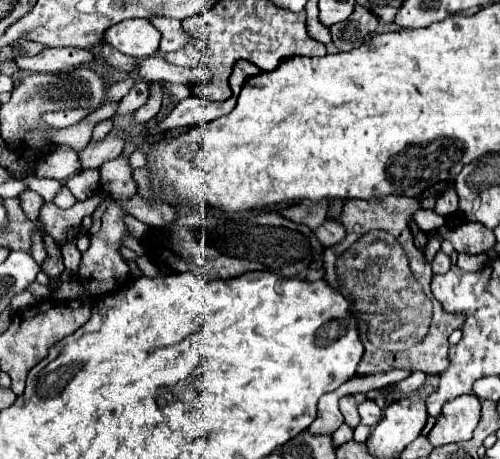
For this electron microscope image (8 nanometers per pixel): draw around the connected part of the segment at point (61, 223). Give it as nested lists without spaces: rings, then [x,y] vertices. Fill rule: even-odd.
[[[96,193],[94,197],[90,197],[82,203],[76,203],[70,209],[58,209],[54,203],[44,203],[40,209],[40,221],[44,223],[46,233],[52,235],[58,245],[62,245],[66,239],[66,229],[80,225],[82,219],[86,215],[92,215],[100,203],[102,203],[100,193]]]

